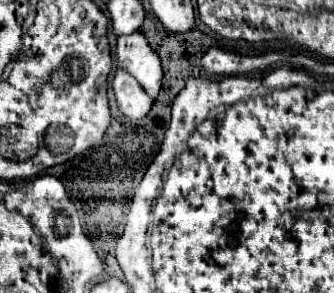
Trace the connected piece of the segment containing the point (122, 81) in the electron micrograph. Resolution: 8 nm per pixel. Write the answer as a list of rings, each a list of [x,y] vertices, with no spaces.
[[[116,69],[114,81],[112,81],[112,89],[120,107],[120,113],[124,117],[128,117],[130,121],[140,121],[152,107],[152,99],[148,97],[148,93],[142,89],[142,85],[128,75],[128,71],[124,69]]]

